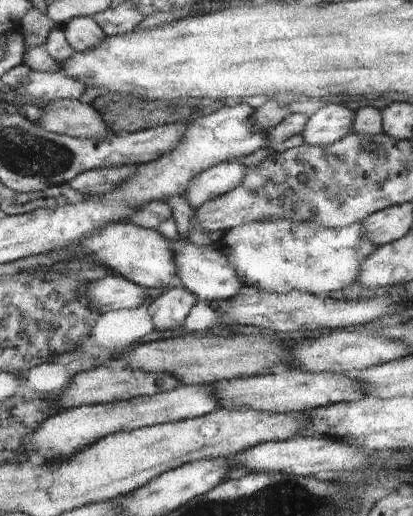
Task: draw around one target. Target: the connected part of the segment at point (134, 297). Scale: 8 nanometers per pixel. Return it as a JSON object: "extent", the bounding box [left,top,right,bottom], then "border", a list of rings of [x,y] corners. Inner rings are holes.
{"extent":[85,274,148,315],"border":[[[118,274],[90,282],[85,293],[101,315],[113,310],[139,308],[148,298],[146,287],[143,289]]]}

